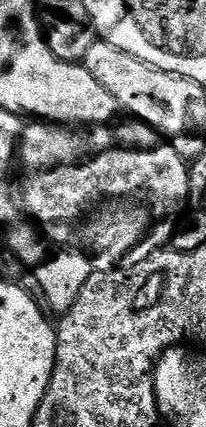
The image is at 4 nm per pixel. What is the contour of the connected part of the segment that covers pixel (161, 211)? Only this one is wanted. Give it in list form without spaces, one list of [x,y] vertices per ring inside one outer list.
[[[36,121],[31,124],[33,127],[25,126],[20,136],[18,144],[18,167],[24,170],[24,191],[22,187],[22,203],[28,211],[33,215],[31,218],[37,224],[49,223],[52,228],[49,229],[47,238],[53,239],[56,243],[65,243],[65,248],[75,249],[77,252],[83,253],[87,258],[91,259],[93,268],[98,271],[115,271],[125,265],[140,263],[144,259],[148,259],[156,251],[161,250],[171,240],[172,232],[178,222],[178,216],[181,214],[182,208],[185,206],[188,198],[188,169],[189,164],[175,151],[164,136],[151,127],[147,127],[145,123],[139,121],[128,121],[125,127],[120,127],[115,131],[112,125],[96,125],[85,135],[75,135],[75,130],[65,129],[60,125],[53,125],[43,121]]]

